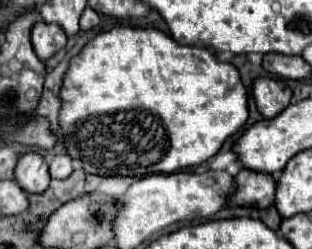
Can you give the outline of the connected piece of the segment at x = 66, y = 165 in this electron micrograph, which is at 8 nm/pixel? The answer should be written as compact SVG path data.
M56 155L50 163L52 179L66 179L72 173L72 159L68 155Z

